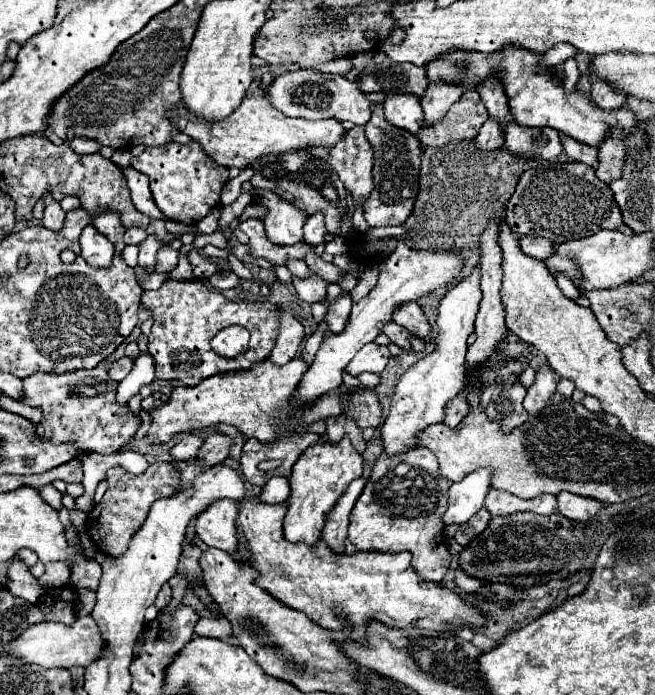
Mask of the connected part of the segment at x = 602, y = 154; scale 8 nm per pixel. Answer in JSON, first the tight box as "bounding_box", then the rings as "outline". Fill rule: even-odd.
{"bounding_box":[596,129,624,183],"outline":[[[614,129],[610,139],[604,141],[604,145],[598,149],[598,159],[600,159],[600,167],[596,169],[596,177],[600,177],[600,181],[610,183],[620,177],[624,163],[624,145],[622,145],[620,129]]]}

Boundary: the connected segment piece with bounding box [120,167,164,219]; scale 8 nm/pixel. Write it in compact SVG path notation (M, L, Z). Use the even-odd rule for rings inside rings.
M120 167L120 171L124 173L124 177L128 181L134 207L138 211L146 213L152 219L164 219L164 215L160 213L160 209L152 201L152 193L150 193L150 187L148 187L148 177L142 175L140 171L136 171L134 167Z

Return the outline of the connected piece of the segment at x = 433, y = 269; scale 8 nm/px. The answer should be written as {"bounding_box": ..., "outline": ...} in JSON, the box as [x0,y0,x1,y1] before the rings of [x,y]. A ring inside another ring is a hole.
{"bounding_box":[296,239,462,403],"outline":[[[400,239],[396,243],[394,253],[378,263],[378,271],[380,271],[378,283],[360,303],[356,303],[352,307],[352,315],[350,315],[346,329],[342,333],[332,335],[322,341],[314,363],[310,365],[310,369],[304,373],[304,377],[300,381],[296,399],[300,403],[310,403],[314,397],[320,397],[320,395],[328,393],[330,389],[338,387],[342,383],[344,367],[352,361],[352,357],[356,355],[358,349],[362,349],[366,343],[376,339],[376,335],[380,333],[380,325],[392,319],[394,307],[398,307],[406,301],[416,301],[418,297],[450,283],[460,273],[460,269],[462,269],[462,257],[458,251],[448,251],[448,253],[446,251],[442,251],[442,253],[414,251],[414,249],[408,249],[406,243]]]}

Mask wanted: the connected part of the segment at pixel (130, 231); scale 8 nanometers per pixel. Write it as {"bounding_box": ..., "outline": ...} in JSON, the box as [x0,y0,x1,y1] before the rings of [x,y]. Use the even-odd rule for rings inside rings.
{"bounding_box":[124,227,148,245],"outline":[[[128,227],[126,229],[126,233],[124,233],[124,241],[126,241],[126,245],[130,245],[130,243],[134,243],[134,245],[138,245],[140,241],[144,241],[148,235],[146,235],[146,231],[144,229],[140,229],[140,227]]]}

